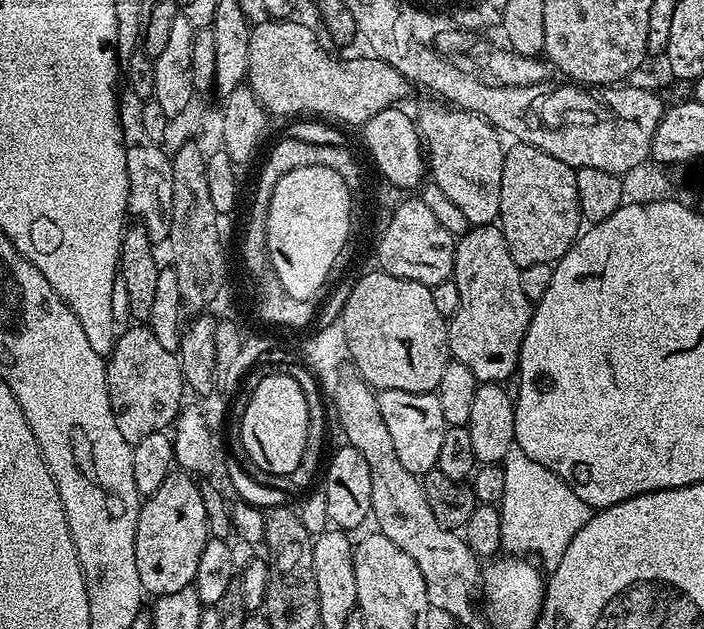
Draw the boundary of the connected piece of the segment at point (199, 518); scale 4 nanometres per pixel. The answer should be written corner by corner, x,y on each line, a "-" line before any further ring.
202,488
196,492
156,490
141,503
135,527
135,561
139,581
152,582
151,597
174,594
195,583
200,556
209,539
202,492

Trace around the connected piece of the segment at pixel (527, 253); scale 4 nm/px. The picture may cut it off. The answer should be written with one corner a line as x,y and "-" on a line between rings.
513,143
504,154
502,166
502,194
500,195
500,214
498,226
504,232
506,246
510,250
510,258
519,268
535,264
555,265
562,259
566,250
575,242
582,231
582,217
578,206
578,186
573,168
566,162
558,162
550,154
538,150
533,144

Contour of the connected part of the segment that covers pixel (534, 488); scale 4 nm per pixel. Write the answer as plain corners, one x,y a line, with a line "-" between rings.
512,447
506,454
502,467
506,487
502,490
498,507
502,518
503,551
516,558
535,558
548,570
556,568
558,562
562,562
562,554
566,554
570,542
574,542
574,534
578,534
578,530
582,530
582,526
590,522
594,509
586,502
582,502
582,498
578,498
578,494
574,494
574,490
570,490
570,486
566,486
566,482
562,482
558,474
546,470
546,466
538,466
538,462
534,462
534,458
527,456
521,448

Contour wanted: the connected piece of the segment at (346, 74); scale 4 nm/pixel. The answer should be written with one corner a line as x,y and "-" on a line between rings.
264,18
251,29
246,84
273,117
323,118
340,126
362,126
374,114
399,105
410,89
409,81
381,60
348,60
345,64
335,60
296,18

